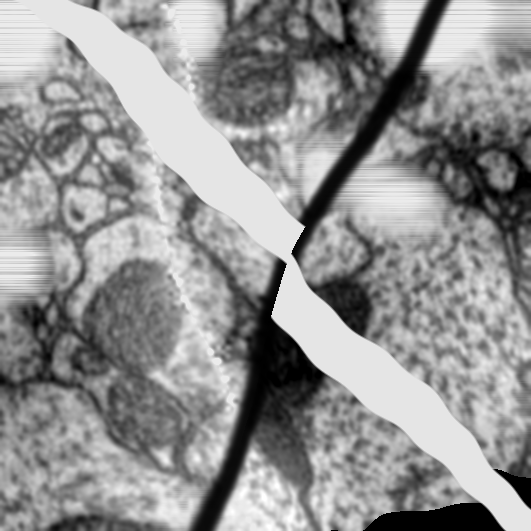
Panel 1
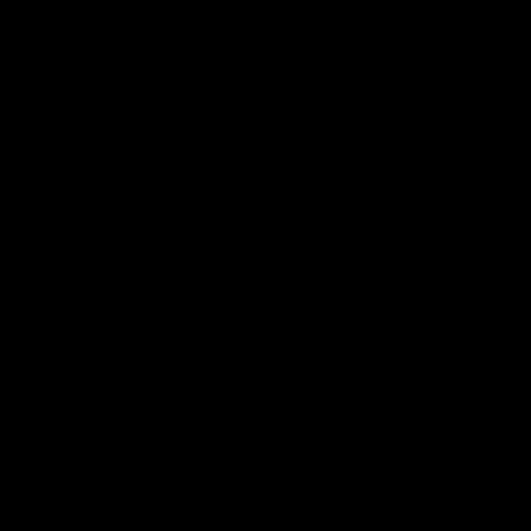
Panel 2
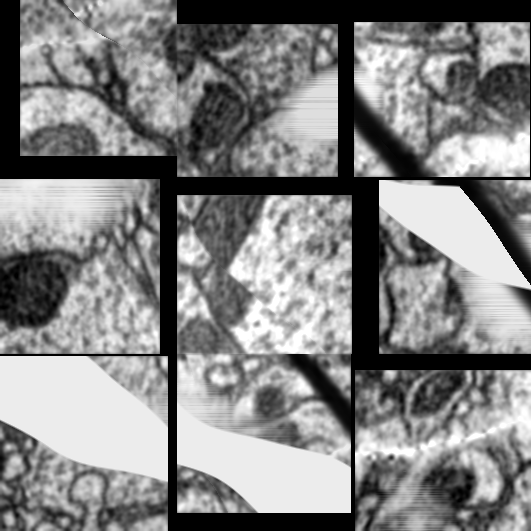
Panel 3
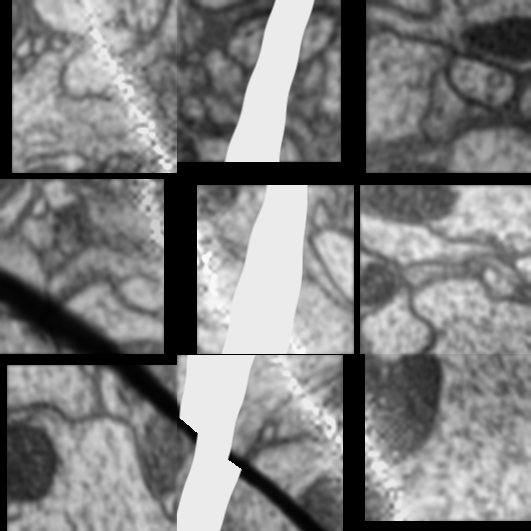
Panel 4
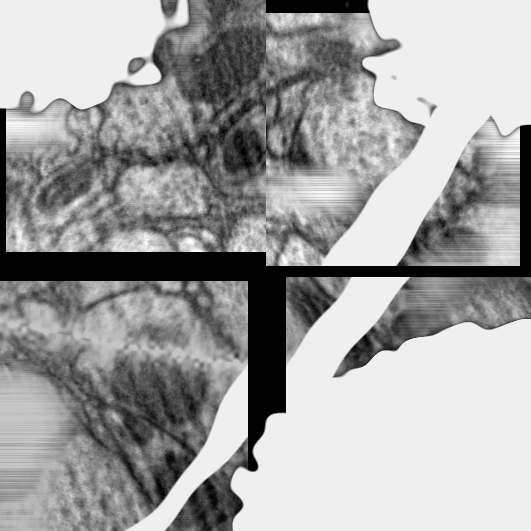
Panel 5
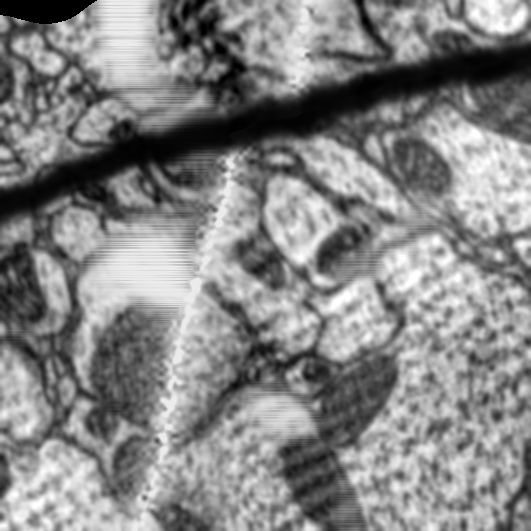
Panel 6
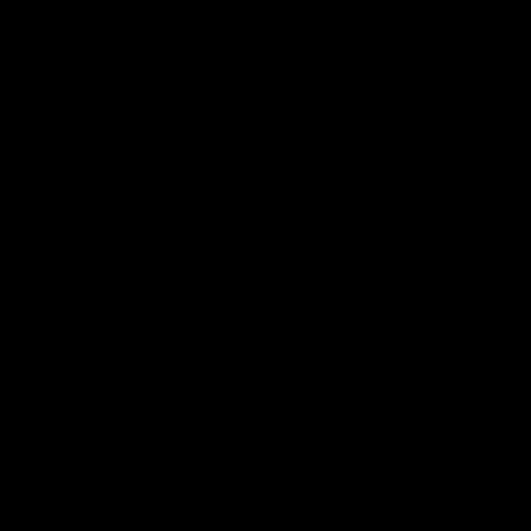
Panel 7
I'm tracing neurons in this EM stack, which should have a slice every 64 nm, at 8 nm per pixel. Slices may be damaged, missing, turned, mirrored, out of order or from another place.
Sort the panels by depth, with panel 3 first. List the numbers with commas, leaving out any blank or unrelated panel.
3, 5, 6, 1, 4

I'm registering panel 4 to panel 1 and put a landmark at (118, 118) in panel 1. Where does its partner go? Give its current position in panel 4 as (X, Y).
(97, 157)

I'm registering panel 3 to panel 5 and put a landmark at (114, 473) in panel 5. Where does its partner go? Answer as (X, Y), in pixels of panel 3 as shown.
(135, 298)

